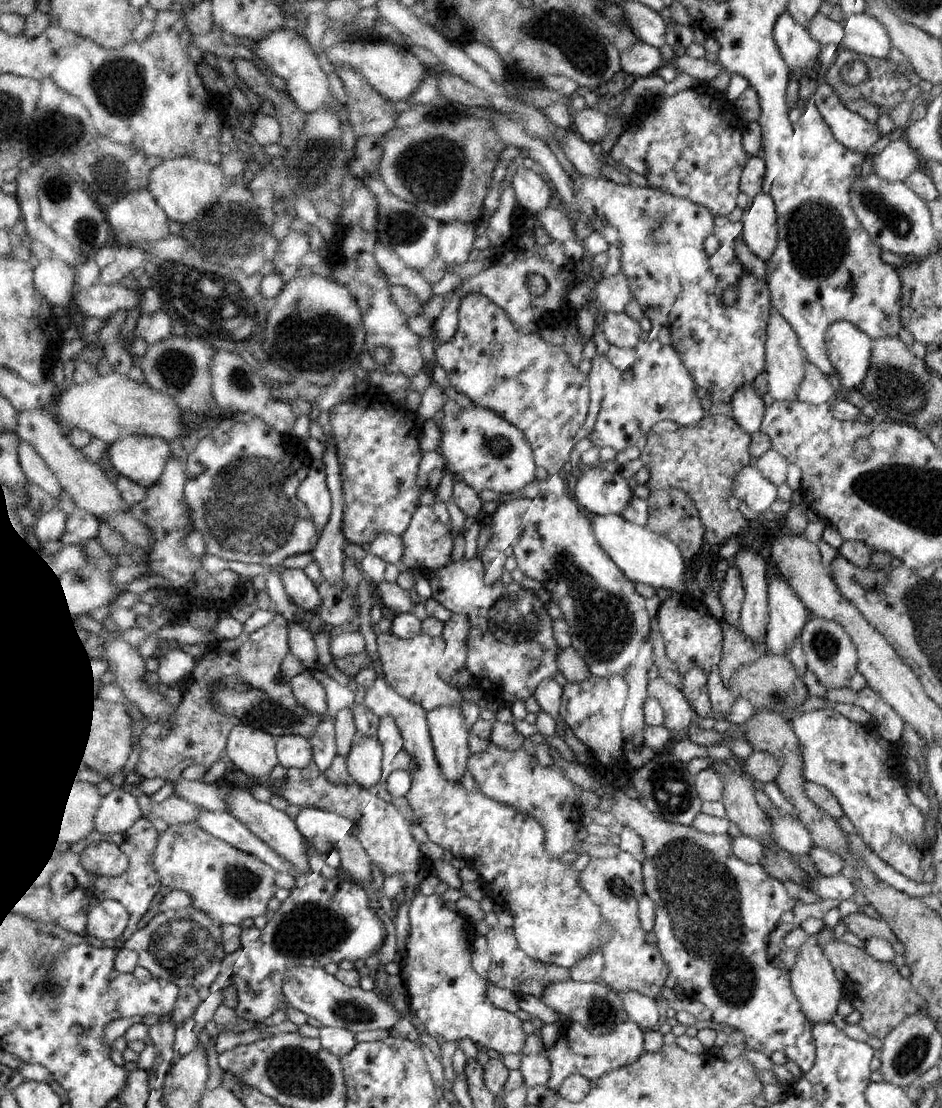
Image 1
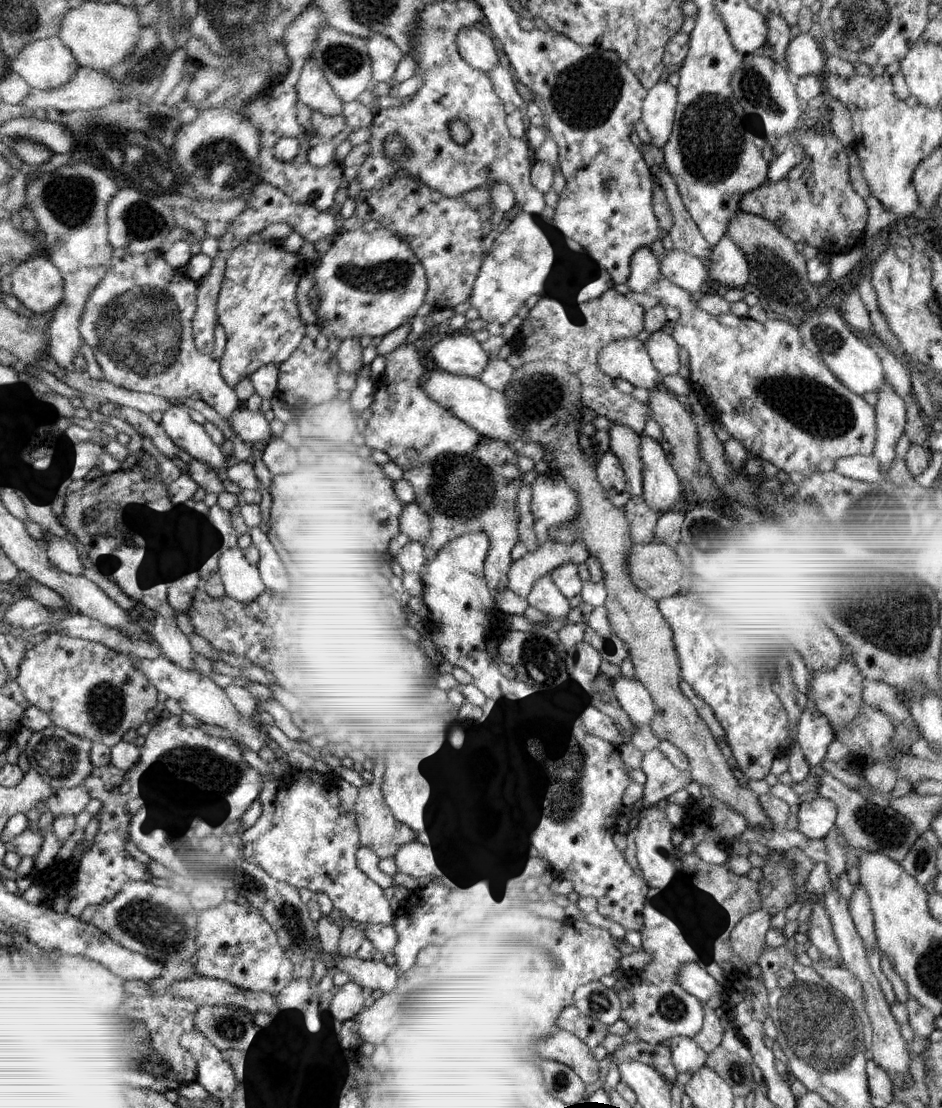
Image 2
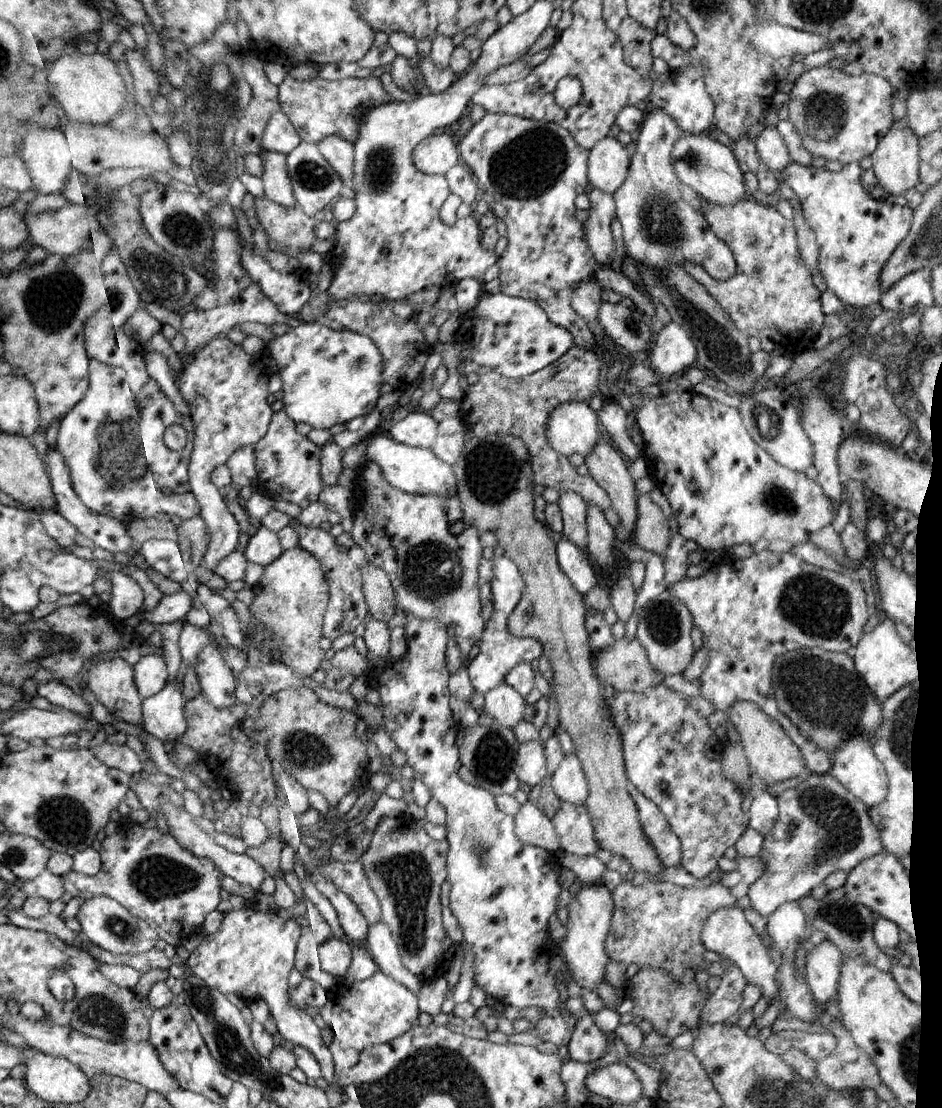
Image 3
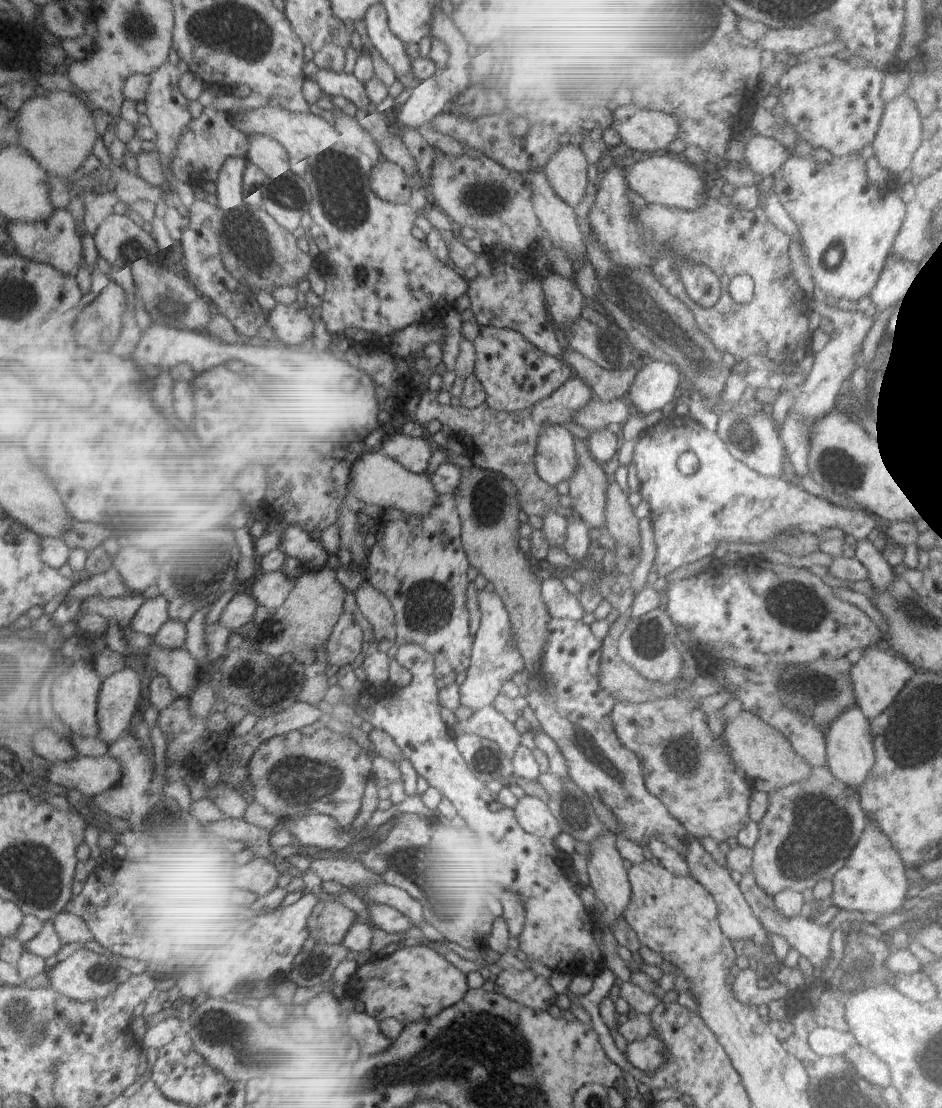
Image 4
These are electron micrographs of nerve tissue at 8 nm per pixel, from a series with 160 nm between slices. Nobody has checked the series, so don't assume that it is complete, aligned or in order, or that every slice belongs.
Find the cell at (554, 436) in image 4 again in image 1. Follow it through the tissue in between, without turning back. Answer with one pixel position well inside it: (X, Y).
(759, 495)

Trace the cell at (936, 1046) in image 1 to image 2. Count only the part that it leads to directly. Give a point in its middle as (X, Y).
(748, 939)

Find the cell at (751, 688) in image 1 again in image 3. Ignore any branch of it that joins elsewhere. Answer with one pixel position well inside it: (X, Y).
(626, 666)

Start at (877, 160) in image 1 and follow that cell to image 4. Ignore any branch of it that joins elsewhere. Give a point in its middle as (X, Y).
(765, 155)

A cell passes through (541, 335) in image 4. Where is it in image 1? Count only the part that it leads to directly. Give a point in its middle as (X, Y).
(661, 236)

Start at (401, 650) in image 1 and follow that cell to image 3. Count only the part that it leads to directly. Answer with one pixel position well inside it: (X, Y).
(290, 600)

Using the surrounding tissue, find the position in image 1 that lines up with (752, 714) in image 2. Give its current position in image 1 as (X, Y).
(890, 815)

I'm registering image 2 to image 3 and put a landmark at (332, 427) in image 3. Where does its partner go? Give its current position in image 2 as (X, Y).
(353, 340)

